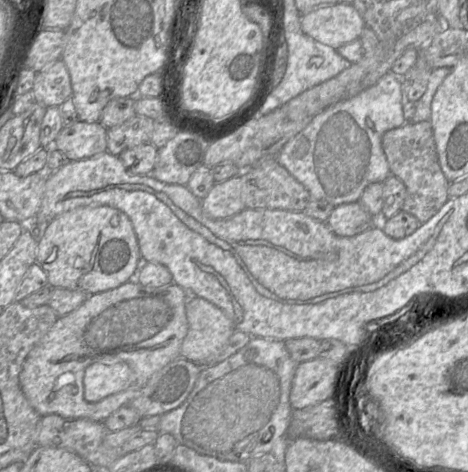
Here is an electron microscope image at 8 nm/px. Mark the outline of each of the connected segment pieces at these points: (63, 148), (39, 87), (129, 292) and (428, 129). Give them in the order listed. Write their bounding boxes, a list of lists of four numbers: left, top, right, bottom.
[[53,120,107,161],[31,59,72,107],[21,280,196,423],[382,122,450,224]]

